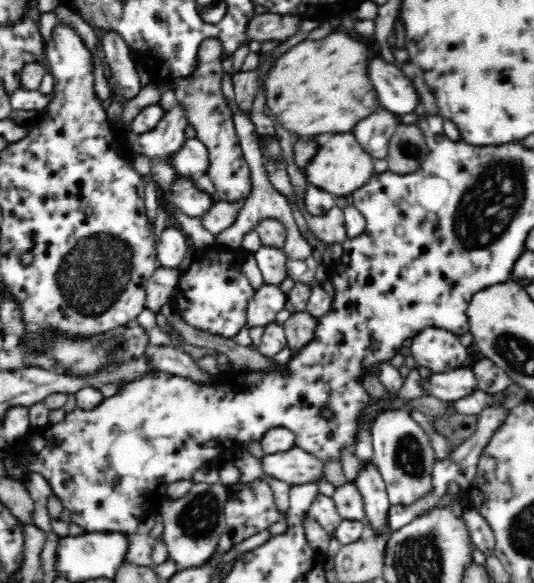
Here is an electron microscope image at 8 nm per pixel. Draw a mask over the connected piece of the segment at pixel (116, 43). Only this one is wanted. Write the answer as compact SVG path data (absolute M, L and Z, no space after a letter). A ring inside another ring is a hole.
M116 31L102 32L101 41L106 65L110 67L112 84L127 98L136 97L142 89L144 80L136 72L136 63L128 56L128 44Z

